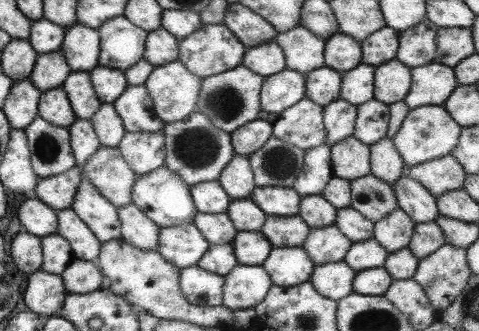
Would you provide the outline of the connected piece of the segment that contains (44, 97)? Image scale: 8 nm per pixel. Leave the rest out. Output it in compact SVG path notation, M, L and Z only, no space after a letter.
M62 87L46 90L41 93L37 116L59 127L69 127L75 120L75 116L66 98L66 92Z

